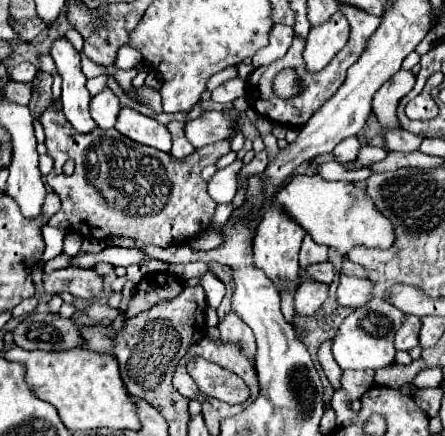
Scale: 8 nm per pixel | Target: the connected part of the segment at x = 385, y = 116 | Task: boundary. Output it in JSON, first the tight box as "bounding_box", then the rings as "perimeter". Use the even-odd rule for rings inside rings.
{"bounding_box":[372,70,416,130],"perimeter":[[[398,70],[396,76],[392,76],[392,80],[388,80],[374,96],[372,100],[372,112],[376,114],[380,126],[384,130],[396,130],[402,128],[398,116],[396,116],[396,108],[398,102],[414,88],[416,76],[410,70]]]}

